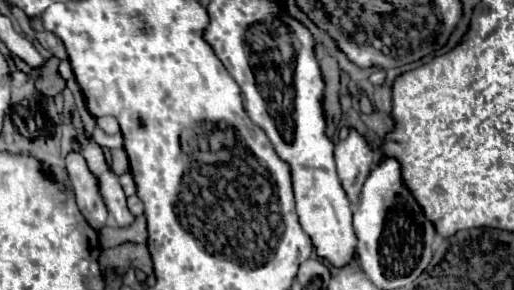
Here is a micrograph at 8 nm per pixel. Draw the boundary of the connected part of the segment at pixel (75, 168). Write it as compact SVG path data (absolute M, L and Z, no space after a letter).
M69 152L65 156L65 168L69 172L71 186L81 214L95 230L101 230L107 222L107 208L99 192L97 176L89 170L87 160L83 158L81 152Z

